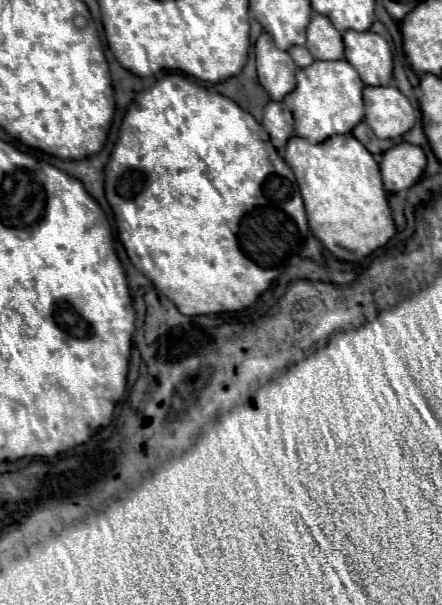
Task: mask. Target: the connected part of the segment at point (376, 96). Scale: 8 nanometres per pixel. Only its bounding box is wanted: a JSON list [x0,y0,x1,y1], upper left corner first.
[365,87,415,139]

